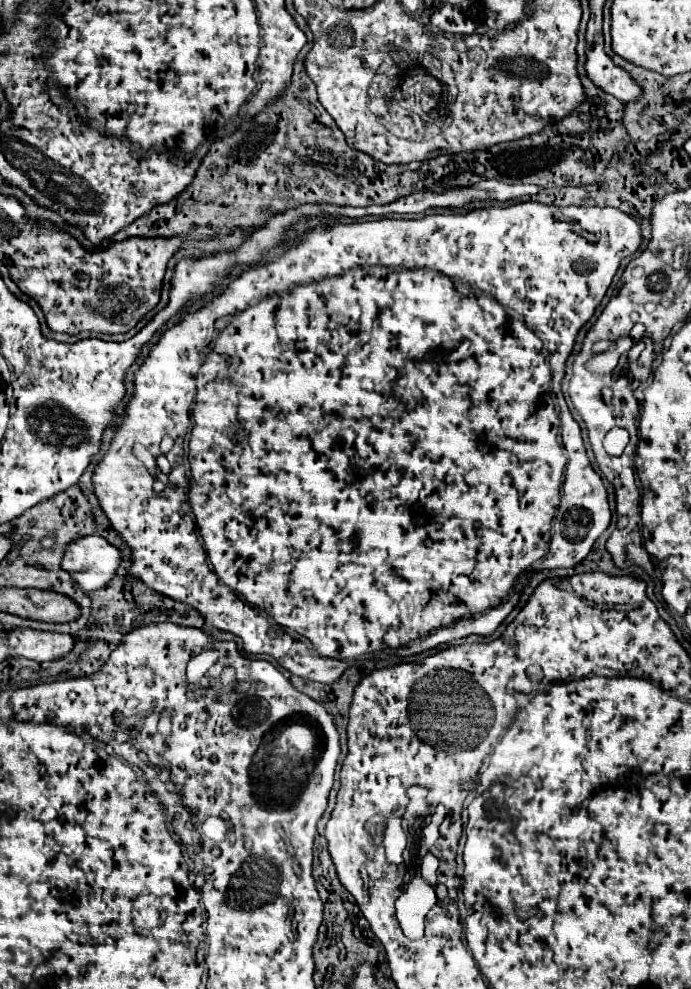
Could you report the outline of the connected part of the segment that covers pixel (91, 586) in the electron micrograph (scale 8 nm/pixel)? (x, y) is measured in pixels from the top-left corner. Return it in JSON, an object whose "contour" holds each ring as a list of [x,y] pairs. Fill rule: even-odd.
{"contour":[[[92,533],[68,543],[62,569],[72,575],[82,591],[96,591],[104,587],[120,565],[120,551],[104,537]]]}

